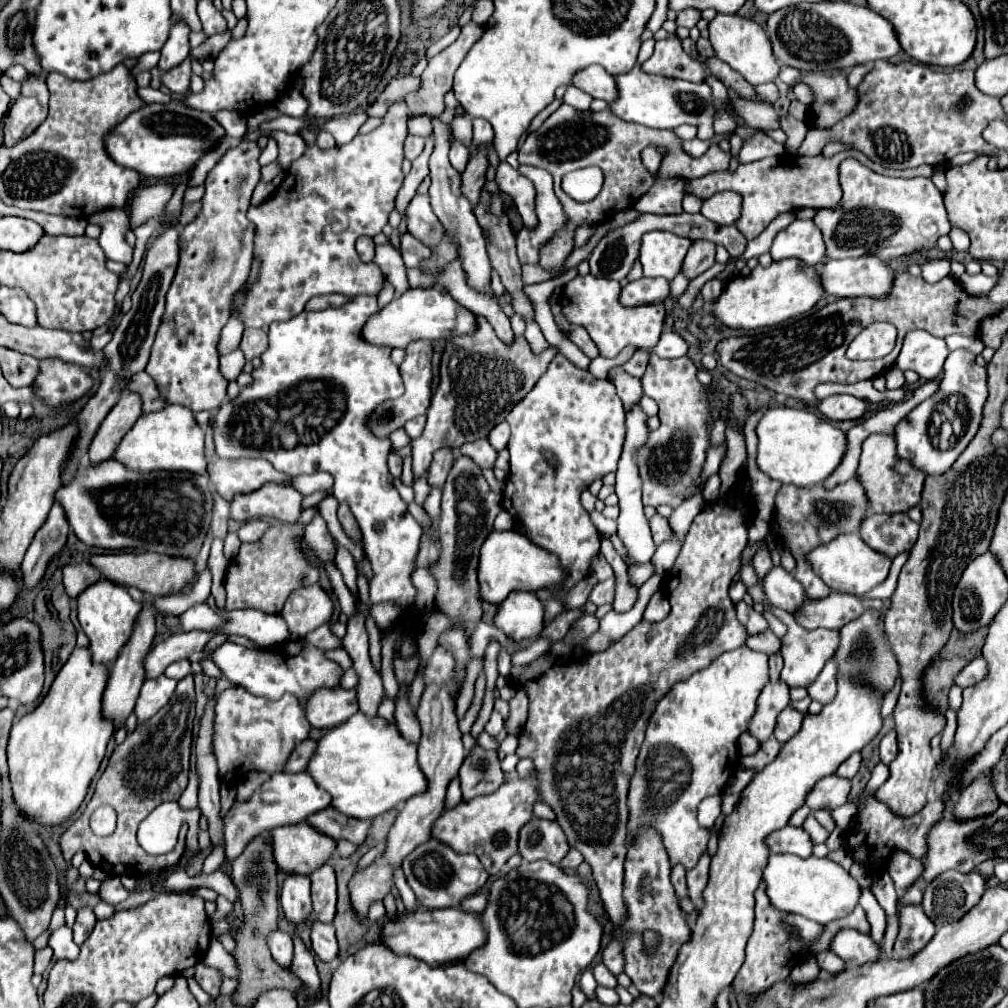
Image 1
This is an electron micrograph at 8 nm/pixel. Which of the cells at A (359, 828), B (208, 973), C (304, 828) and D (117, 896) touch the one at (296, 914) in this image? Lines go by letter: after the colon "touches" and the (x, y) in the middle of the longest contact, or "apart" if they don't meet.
A: apart
B: apart
C: touches (298, 873)
D: apart

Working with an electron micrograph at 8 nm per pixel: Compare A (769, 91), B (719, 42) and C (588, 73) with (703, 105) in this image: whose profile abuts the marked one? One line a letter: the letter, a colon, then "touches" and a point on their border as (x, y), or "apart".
A: apart
B: apart
C: touches (616, 91)

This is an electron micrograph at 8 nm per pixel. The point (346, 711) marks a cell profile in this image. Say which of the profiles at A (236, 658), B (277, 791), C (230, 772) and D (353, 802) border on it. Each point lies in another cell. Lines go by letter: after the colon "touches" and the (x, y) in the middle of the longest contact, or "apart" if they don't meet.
A: touches (319, 689)
B: apart
C: touches (306, 717)
D: touches (343, 722)

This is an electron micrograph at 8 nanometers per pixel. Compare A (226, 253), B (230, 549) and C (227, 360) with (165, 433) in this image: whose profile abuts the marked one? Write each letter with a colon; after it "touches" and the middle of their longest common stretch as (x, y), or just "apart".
A: touches (182, 405)
B: apart
C: apart

